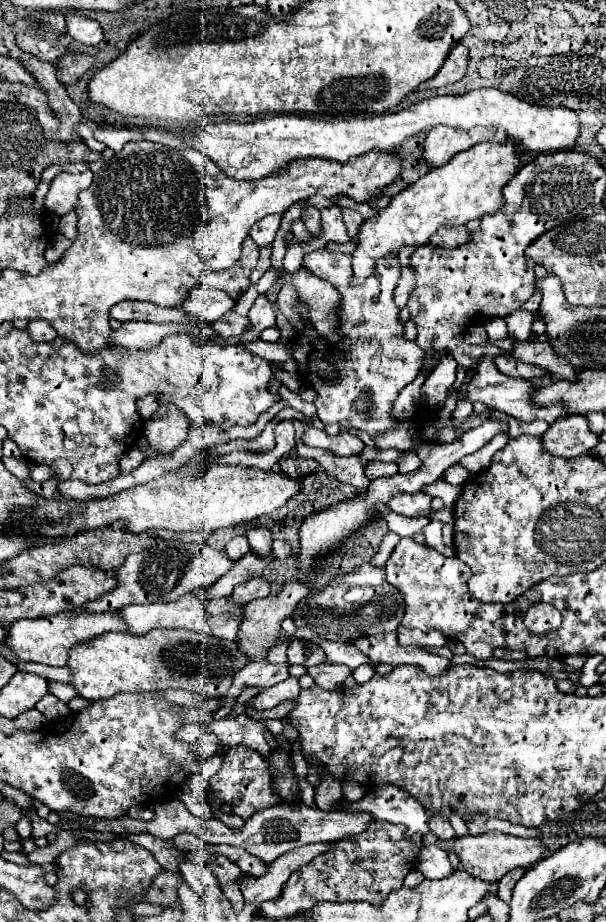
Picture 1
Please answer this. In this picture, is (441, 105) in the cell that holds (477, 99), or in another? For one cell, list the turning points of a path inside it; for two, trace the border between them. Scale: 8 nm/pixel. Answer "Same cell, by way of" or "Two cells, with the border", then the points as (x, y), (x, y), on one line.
Same cell, by way of (459, 106)

